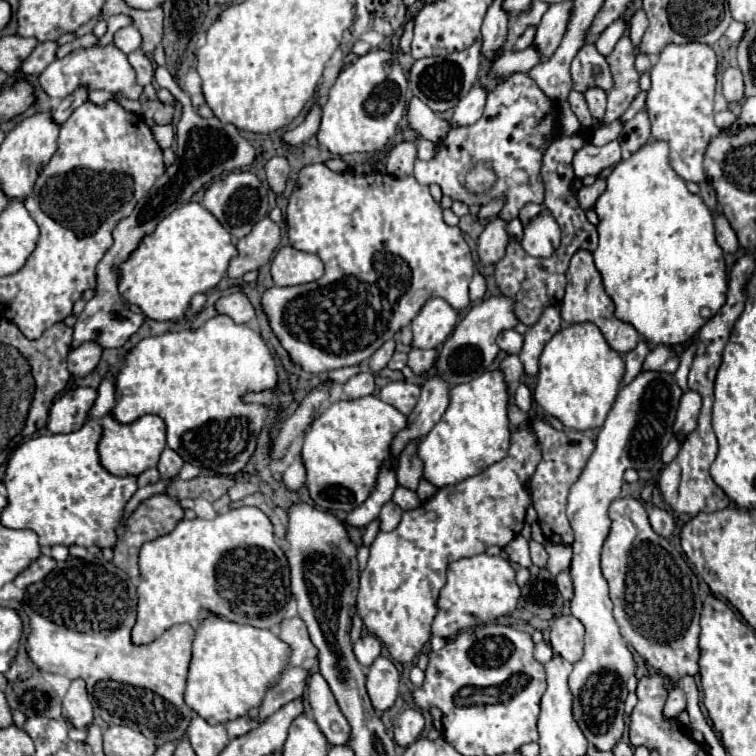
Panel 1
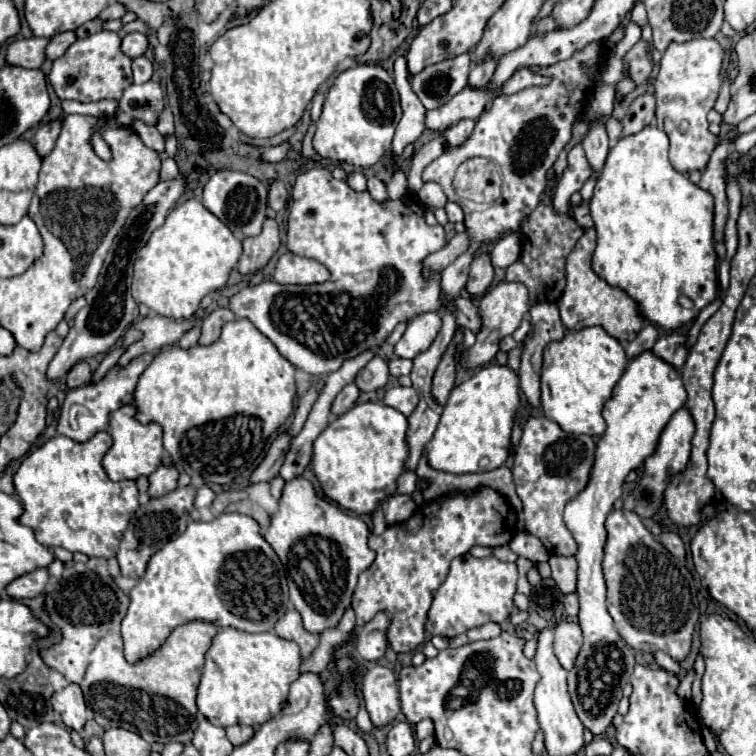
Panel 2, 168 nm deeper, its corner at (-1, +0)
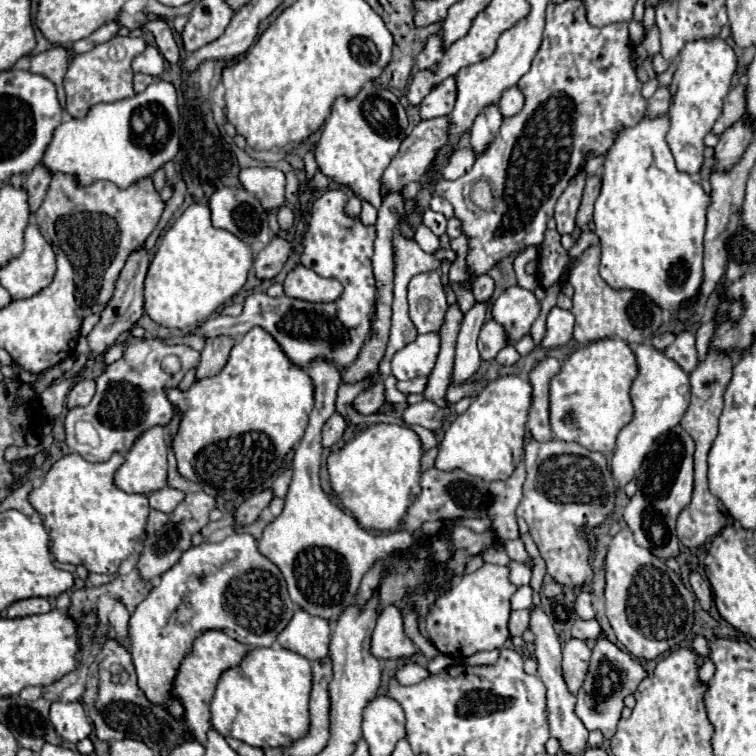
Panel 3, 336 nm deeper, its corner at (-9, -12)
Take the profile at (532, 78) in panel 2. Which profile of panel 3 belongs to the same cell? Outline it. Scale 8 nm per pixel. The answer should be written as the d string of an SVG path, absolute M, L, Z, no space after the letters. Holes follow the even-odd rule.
M516 86L508 88L502 94L500 104L498 104L502 116L514 116L514 114L518 114L522 110L522 106L524 106L524 96L522 96L522 92Z

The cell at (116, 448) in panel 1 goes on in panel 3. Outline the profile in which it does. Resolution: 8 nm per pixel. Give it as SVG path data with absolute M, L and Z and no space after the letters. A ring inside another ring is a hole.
M162 426L146 430L126 454L126 462L116 472L116 486L126 494L150 494L166 486L166 434Z

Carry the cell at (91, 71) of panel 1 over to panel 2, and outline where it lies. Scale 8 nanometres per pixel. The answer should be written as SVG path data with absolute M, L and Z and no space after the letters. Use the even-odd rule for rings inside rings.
M96 32L84 40L76 40L64 56L60 56L48 74L56 96L60 100L92 102L100 98L120 98L120 92L132 84L132 60L120 50L120 36L116 32Z

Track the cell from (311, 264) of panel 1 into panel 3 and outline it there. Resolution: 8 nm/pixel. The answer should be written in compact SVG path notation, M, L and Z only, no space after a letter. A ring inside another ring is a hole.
M298 264L284 280L284 294L306 302L334 302L342 294L342 284L336 278L322 278Z

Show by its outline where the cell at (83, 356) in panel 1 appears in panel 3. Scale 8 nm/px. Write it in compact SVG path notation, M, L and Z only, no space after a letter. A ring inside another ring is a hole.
M78 380L72 390L68 392L68 408L76 408L76 406L86 406L90 404L92 396L96 392L96 384L94 380Z

